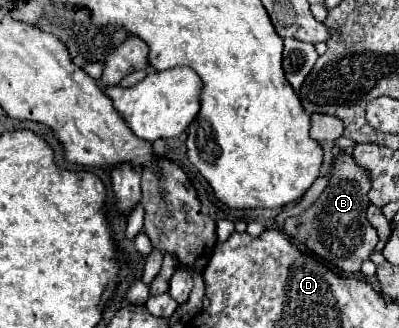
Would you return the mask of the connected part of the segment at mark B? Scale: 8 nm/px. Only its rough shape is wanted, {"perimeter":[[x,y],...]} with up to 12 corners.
{"perimeter":[[335,147],[329,185],[283,231],[343,273],[379,237],[369,173]]}

